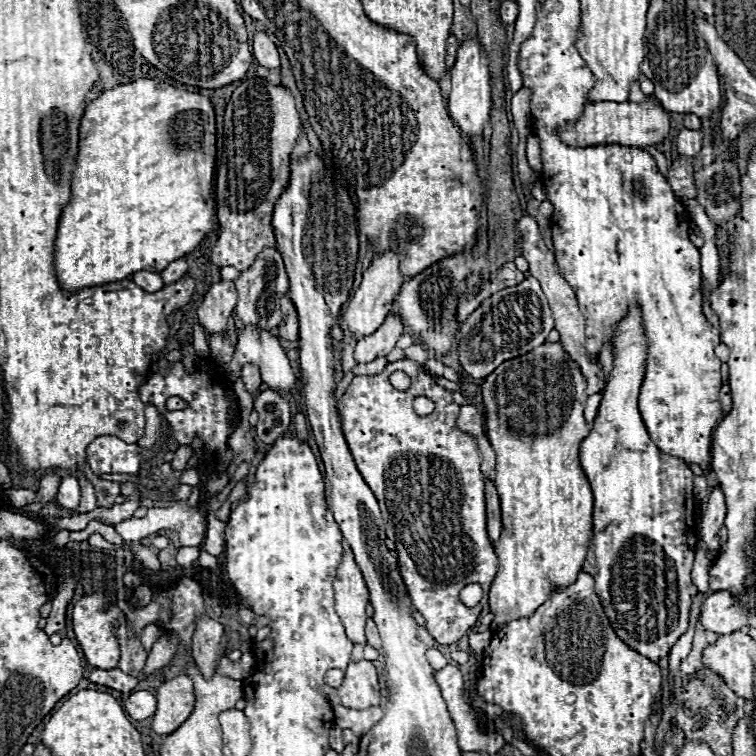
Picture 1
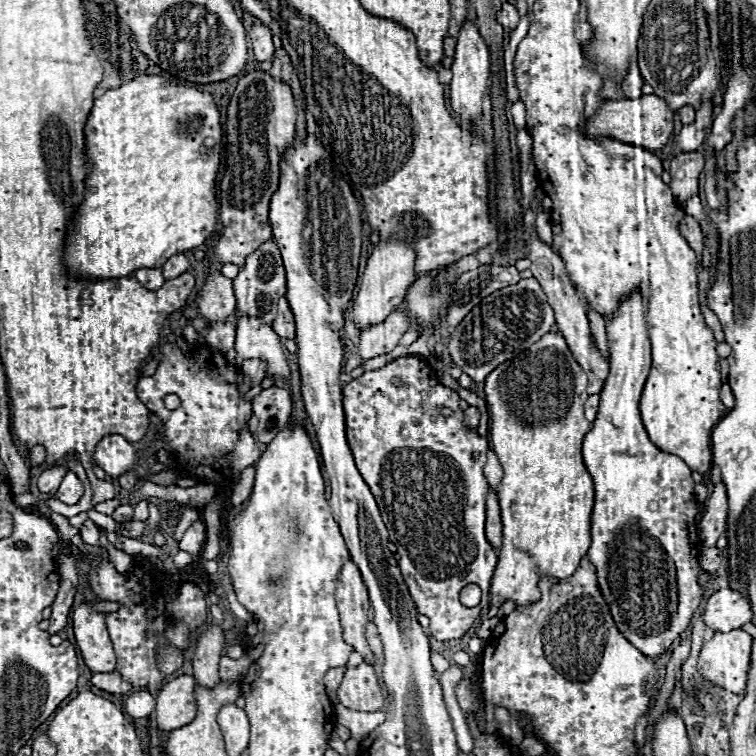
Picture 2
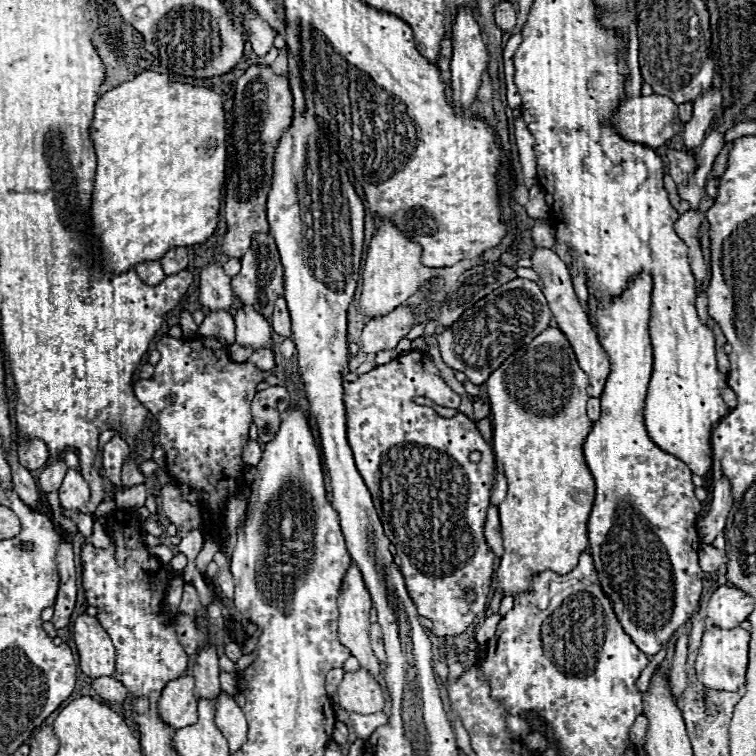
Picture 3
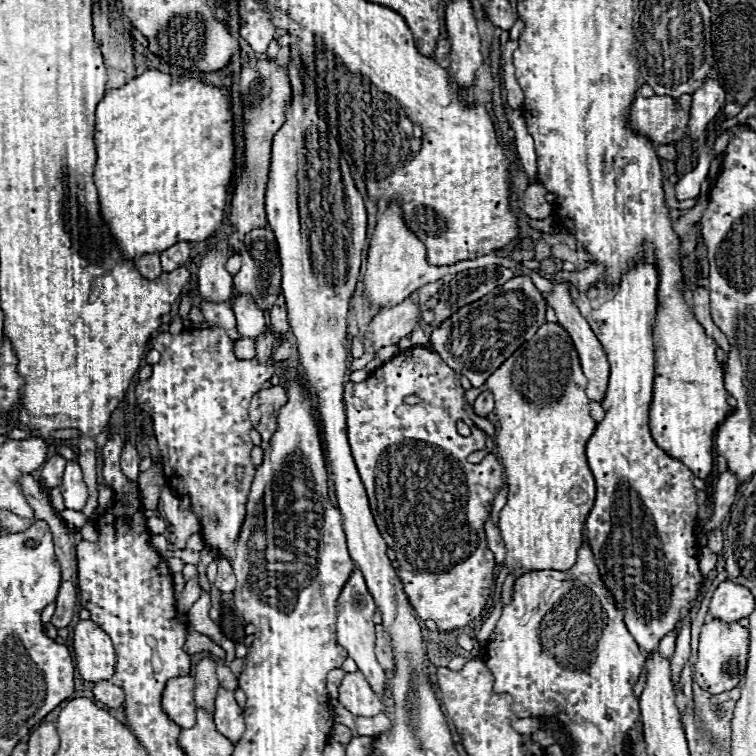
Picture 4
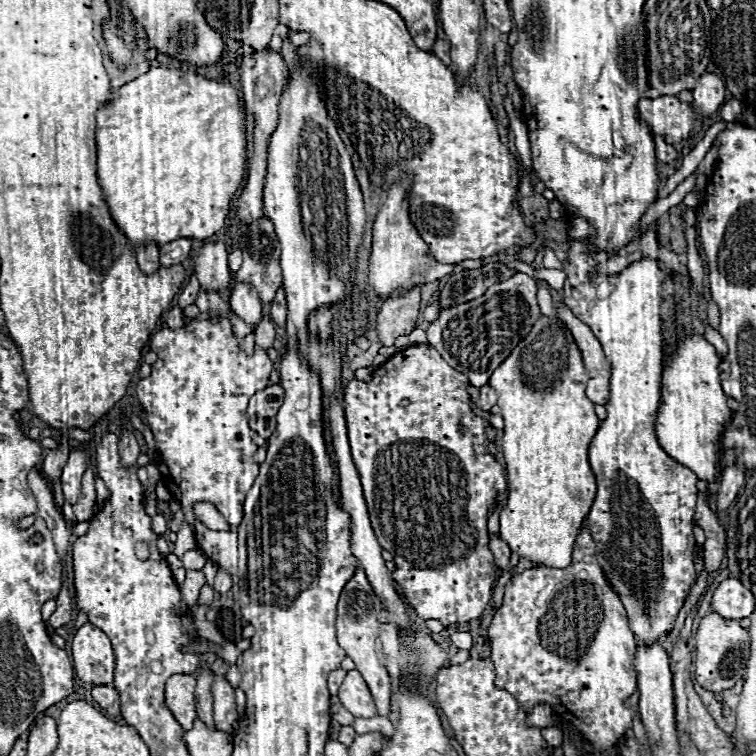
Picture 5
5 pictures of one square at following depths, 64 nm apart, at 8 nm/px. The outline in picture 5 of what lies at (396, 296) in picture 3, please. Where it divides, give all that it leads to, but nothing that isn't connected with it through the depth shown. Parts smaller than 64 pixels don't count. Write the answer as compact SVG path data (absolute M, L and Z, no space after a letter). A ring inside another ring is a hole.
M408 180L394 184L388 190L388 198L386 198L382 210L376 214L374 228L372 228L372 254L370 254L370 264L368 264L368 286L382 300L400 296L404 292L410 292L418 284L428 284L428 282L440 280L454 272L452 264L440 264L432 258L430 248L424 244L424 240L420 238L416 228L410 224L408 192L410 192Z

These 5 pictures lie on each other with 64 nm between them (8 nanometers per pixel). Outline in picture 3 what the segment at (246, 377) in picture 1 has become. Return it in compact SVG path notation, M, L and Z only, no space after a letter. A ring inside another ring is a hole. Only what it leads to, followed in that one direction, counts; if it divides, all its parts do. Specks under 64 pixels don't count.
M258 350L258 352L254 352L250 358L248 358L248 362L250 364L254 364L256 368L260 368L260 370L274 370L274 356L272 356L272 352L270 350Z

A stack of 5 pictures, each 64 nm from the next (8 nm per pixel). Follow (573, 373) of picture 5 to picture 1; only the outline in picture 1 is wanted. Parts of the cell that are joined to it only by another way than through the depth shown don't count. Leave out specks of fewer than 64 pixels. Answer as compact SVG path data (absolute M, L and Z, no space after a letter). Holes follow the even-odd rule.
M560 342L542 344L532 352L506 360L482 384L486 436L496 450L496 490L502 502L502 534L496 542L500 560L498 574L490 588L490 612L494 614L492 630L498 632L508 620L528 618L552 592L576 582L586 560L592 538L592 490L578 462L578 448L590 432L584 420L586 378L566 358Z

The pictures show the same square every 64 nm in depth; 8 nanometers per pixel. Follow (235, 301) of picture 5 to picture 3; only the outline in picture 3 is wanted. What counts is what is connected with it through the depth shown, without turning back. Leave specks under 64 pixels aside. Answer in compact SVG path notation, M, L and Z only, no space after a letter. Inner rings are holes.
M238 308L236 316L236 344L250 348L252 352L260 348L270 348L274 350L274 340L272 340L272 328L266 318L262 318L256 310L252 308Z

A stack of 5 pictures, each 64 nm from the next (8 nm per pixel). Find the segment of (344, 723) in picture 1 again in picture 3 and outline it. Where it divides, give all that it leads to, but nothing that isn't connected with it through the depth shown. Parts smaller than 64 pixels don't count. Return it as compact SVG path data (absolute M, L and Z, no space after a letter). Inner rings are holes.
M348 712L348 720L354 726L354 732L358 738L366 740L378 726L386 724L388 718L384 712L374 712L374 714L358 714L358 712Z

